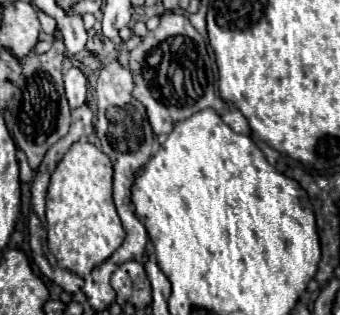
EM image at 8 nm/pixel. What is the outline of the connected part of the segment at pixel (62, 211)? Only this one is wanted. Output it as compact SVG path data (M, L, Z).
M88 140L74 142L70 150L64 154L64 158L58 162L56 170L52 172L48 194L46 194L46 218L48 218L50 252L56 256L60 268L78 276L90 274L92 268L108 260L124 242L126 234L112 200L112 162L100 148L96 148Z

